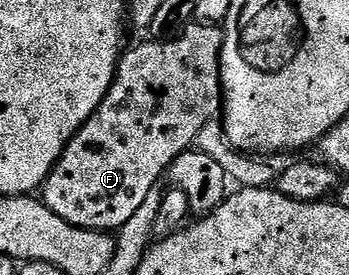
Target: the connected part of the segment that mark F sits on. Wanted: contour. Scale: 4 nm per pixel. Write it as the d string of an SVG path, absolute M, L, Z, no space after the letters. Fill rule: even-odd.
M193 22L192 26L187 27L175 37L169 37L163 41L147 41L148 43L140 43L136 48L125 50L120 60L120 65L116 73L116 80L112 82L112 88L108 91L108 95L102 101L93 115L88 118L88 123L77 133L68 143L67 149L62 153L62 157L56 162L48 180L44 182L42 188L42 198L45 205L54 213L58 213L58 217L62 217L66 221L70 221L75 227L85 227L91 231L115 232L122 225L126 225L126 221L130 221L130 217L134 217L134 213L138 213L142 201L146 201L150 189L154 189L165 178L168 167L175 159L189 150L193 146L192 143L204 131L204 126L211 121L212 118L219 116L222 111L222 96L224 87L220 84L220 54L223 51L224 33L219 26Z

